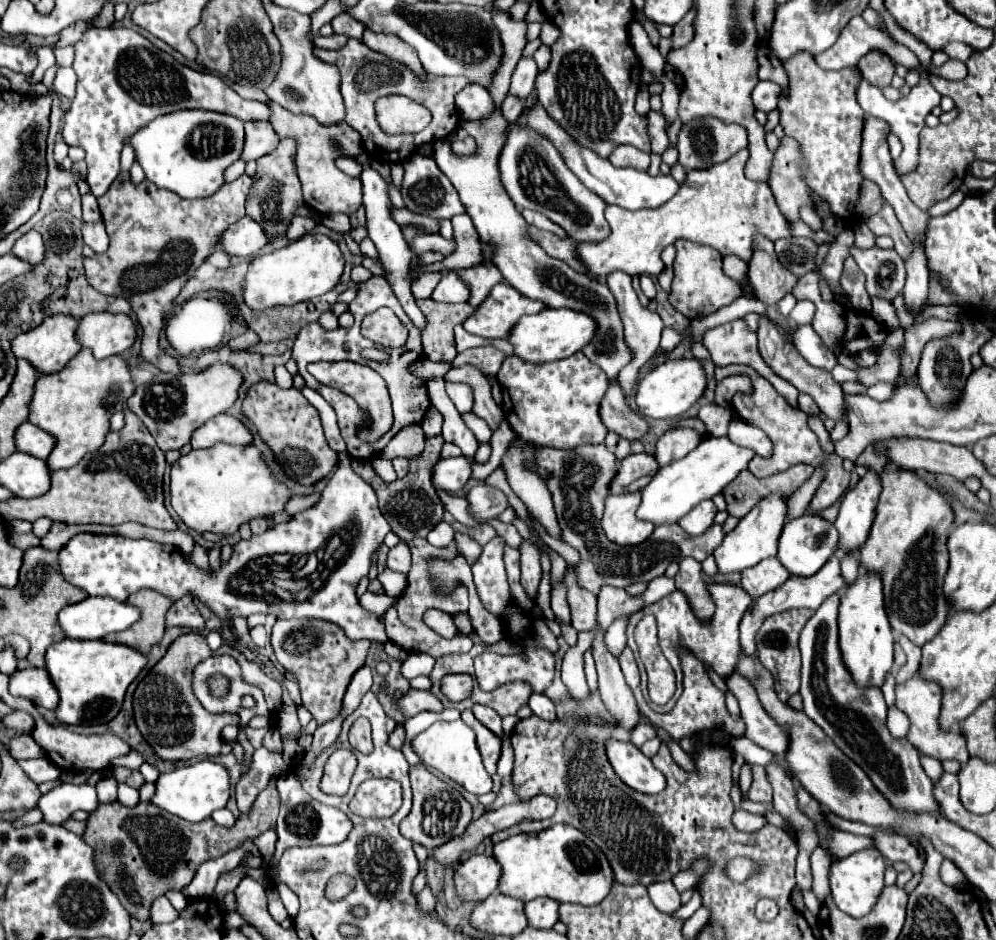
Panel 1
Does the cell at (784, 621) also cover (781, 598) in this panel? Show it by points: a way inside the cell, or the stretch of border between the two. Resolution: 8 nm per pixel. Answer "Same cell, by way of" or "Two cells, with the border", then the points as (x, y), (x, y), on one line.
Two cells, with the border (755, 656), (756, 635), (763, 622), (769, 616), (799, 608), (808, 608), (814, 611)

